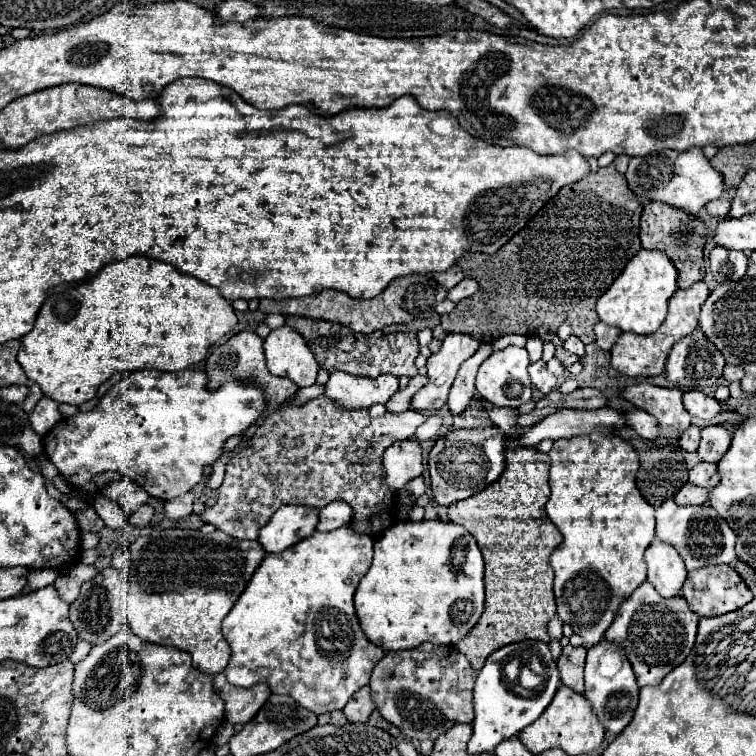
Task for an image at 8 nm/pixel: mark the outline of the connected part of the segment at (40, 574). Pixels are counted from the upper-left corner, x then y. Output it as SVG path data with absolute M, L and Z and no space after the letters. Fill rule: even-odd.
M34 569L34 571L30 571L30 577L28 577L28 589L34 591L40 587L52 585L56 577L58 577L56 569Z

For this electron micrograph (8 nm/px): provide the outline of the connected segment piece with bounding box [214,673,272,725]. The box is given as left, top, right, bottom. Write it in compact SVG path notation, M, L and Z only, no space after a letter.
M224 673L214 677L214 689L218 695L222 695L226 703L226 721L242 725L248 723L258 713L258 709L266 703L266 699L272 693L270 687L266 687L266 683L258 683L248 689L236 687L226 681Z

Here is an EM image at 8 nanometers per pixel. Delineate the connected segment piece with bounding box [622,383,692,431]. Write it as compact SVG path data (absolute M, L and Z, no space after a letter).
M650 383L632 385L622 393L638 409L652 413L664 431L684 431L692 417L684 411L682 389L678 387L656 387Z

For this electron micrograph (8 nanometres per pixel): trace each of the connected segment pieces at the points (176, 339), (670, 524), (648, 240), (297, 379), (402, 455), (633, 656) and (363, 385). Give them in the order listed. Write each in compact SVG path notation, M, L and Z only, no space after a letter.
M130 257L108 263L88 281L56 293L44 301L38 311L34 329L22 339L18 363L26 377L40 385L42 393L58 403L82 405L90 401L98 387L114 373L158 369L158 371L184 371L200 363L208 349L218 343L238 323L232 305L218 293L218 289L176 271L172 265Z
M668 499L666 503L662 503L656 509L656 537L676 547L676 551L682 555L688 571L708 567L708 565L718 565L718 563L732 563L736 559L734 531L708 505L680 507L672 499Z
M650 201L644 205L640 217L640 241L644 249L660 249L664 251L674 265L678 267L678 287L688 289L694 283L704 279L704 237L698 231L708 231L704 221L694 215L686 215L680 209L674 209L660 201Z
M284 325L270 331L264 339L264 351L272 375L288 377L298 387L308 387L316 381L318 363L300 333L292 327Z
M396 441L382 455L382 481L388 491L398 493L408 481L422 475L422 449L416 441Z
M644 581L622 603L604 639L610 643L618 643L626 651L626 657L632 663L632 669L636 673L636 681L640 687L658 685L674 667L678 667L688 657L696 641L698 619L700 617L688 607L682 595L666 599L658 595L652 583Z
M334 371L326 383L324 395L344 407L346 411L370 408L372 405L385 404L398 391L396 375L378 375L376 379L354 377L350 373Z

